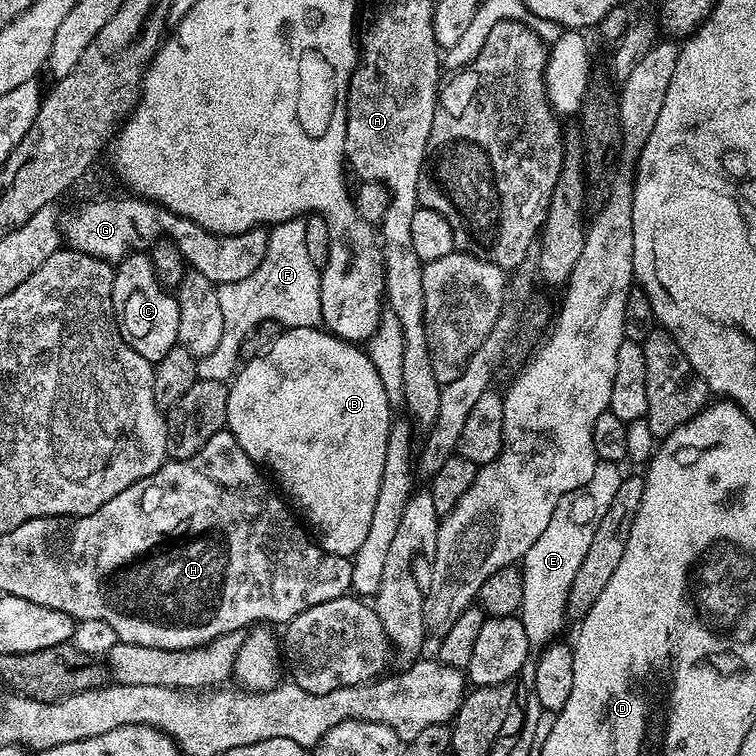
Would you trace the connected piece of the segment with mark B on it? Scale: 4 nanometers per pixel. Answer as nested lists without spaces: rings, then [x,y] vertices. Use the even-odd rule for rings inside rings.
[[[320,326],[290,328],[281,331],[278,342],[274,342],[274,346],[270,346],[266,352],[253,355],[251,357],[253,360],[248,365],[245,363],[235,373],[228,393],[231,411],[233,413],[240,412],[241,418],[244,419],[244,428],[248,431],[249,438],[252,439],[243,441],[244,449],[250,453],[253,460],[263,462],[265,465],[268,463],[288,483],[293,498],[308,511],[308,516],[312,519],[313,524],[311,524],[311,527],[322,537],[325,550],[347,558],[359,550],[366,539],[366,534],[370,531],[374,506],[378,499],[379,487],[382,484],[383,467],[386,466],[388,440],[394,435],[394,429],[392,429],[392,404],[388,401],[390,391],[383,385],[379,370],[376,368],[376,360],[373,357],[368,357],[362,348],[359,343],[351,343],[340,339],[339,336]]]

